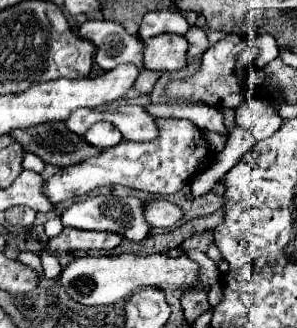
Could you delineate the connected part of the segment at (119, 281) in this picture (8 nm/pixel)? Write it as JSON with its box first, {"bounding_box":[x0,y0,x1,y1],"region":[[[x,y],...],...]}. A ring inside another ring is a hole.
{"bounding_box":[61,253,199,305],"region":[[[157,253],[149,257],[139,255],[117,255],[117,257],[81,257],[69,263],[61,275],[61,285],[81,305],[109,305],[119,299],[127,299],[137,289],[159,287],[159,289],[193,289],[199,287],[199,265],[191,261],[185,253],[179,257],[169,257],[167,253]]]}

